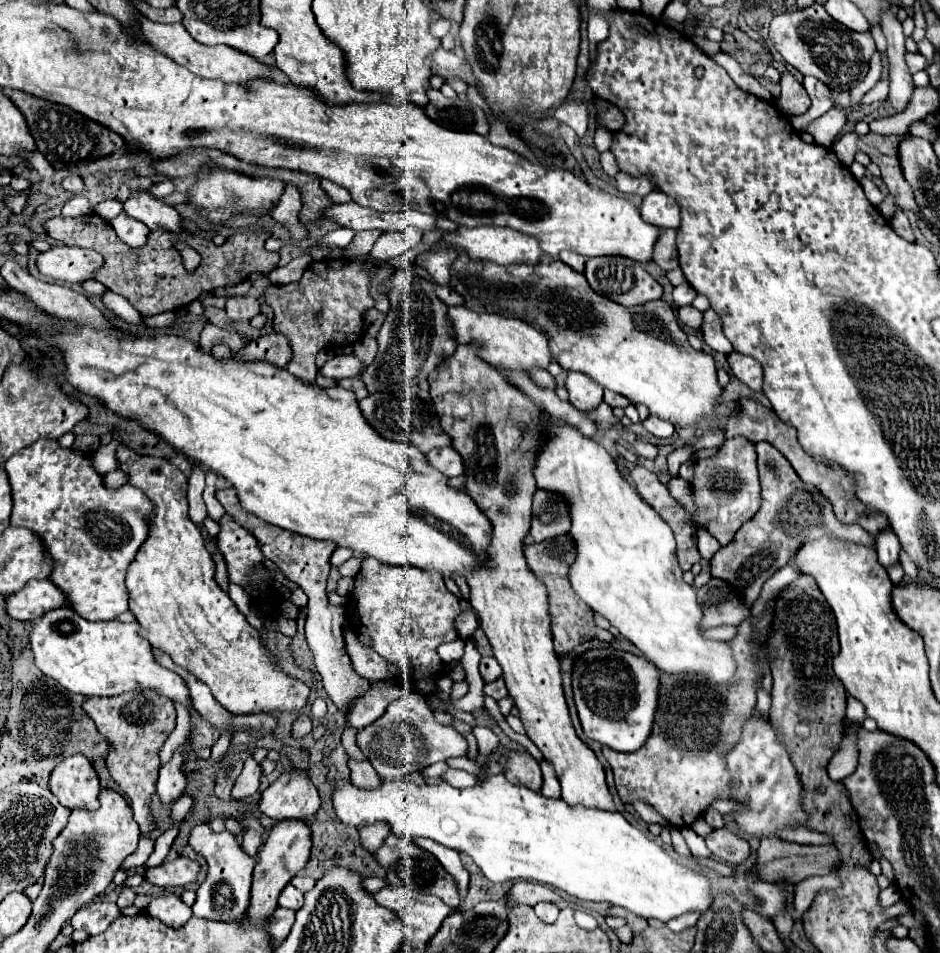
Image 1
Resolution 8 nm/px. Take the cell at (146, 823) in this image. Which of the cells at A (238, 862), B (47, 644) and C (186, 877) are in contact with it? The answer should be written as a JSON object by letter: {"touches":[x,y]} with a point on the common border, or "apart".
{"A":"apart","B":{"touches":[136,691]},"C":"apart"}

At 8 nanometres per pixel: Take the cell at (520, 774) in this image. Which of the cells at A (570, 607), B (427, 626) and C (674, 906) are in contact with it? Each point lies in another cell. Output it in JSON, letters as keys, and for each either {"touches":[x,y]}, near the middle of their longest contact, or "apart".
{"A":"apart","B":"apart","C":{"touches":[519,783]}}

